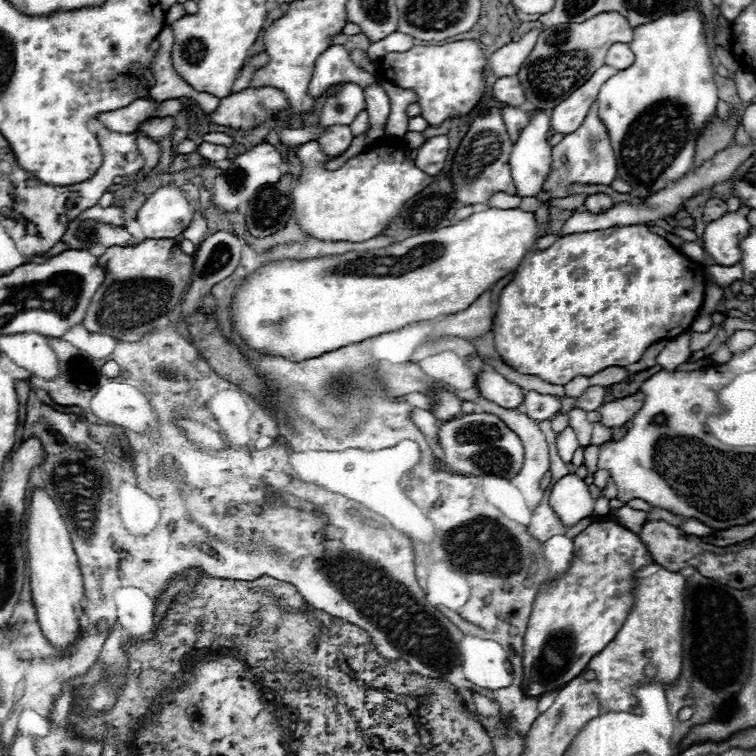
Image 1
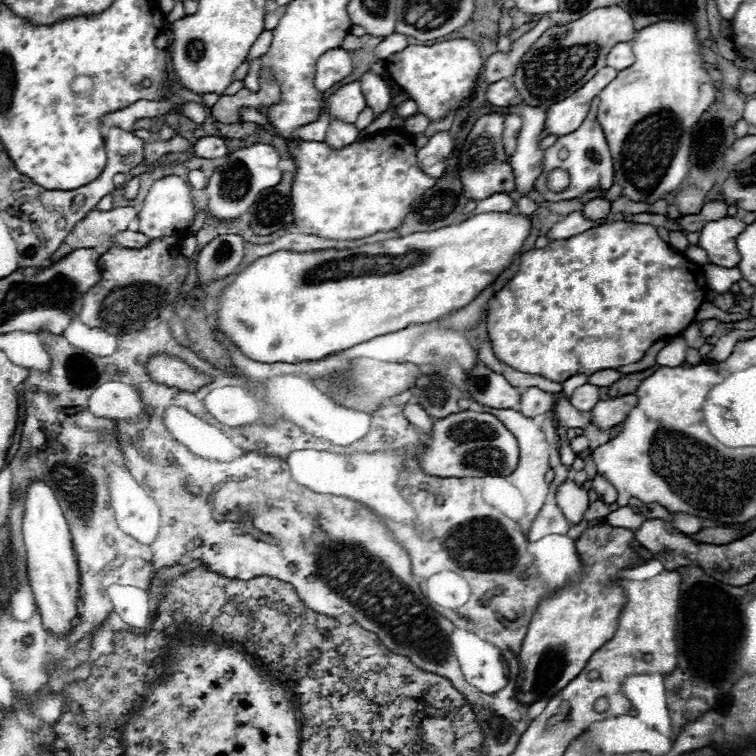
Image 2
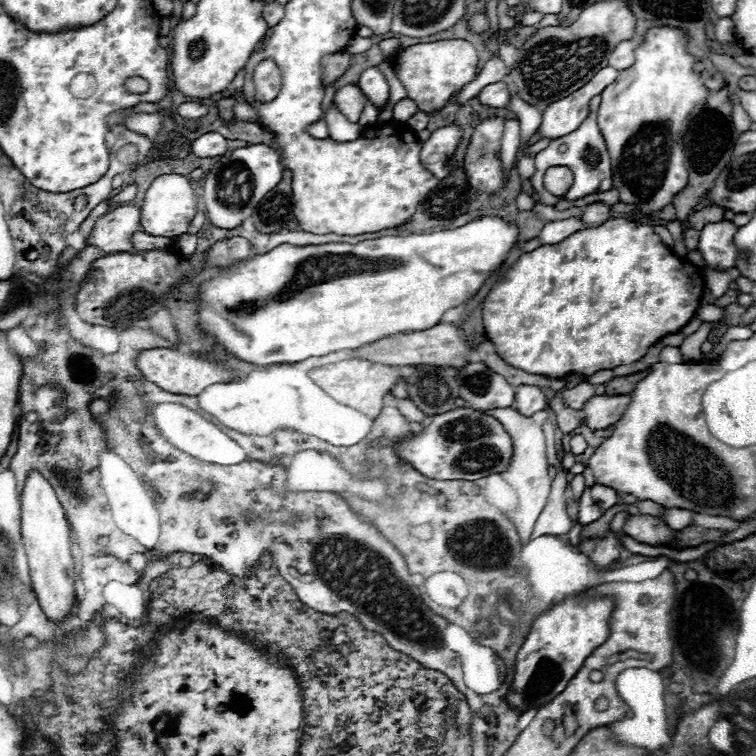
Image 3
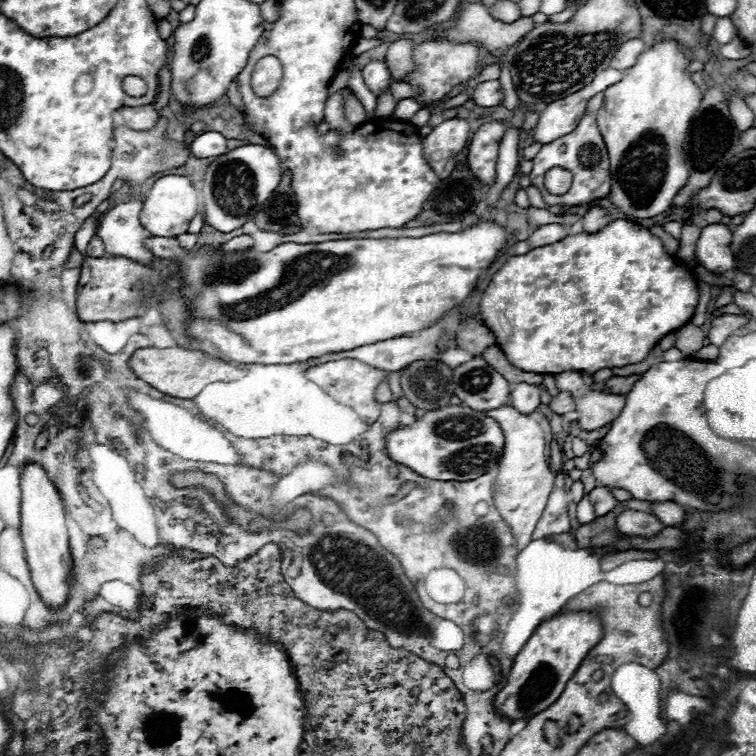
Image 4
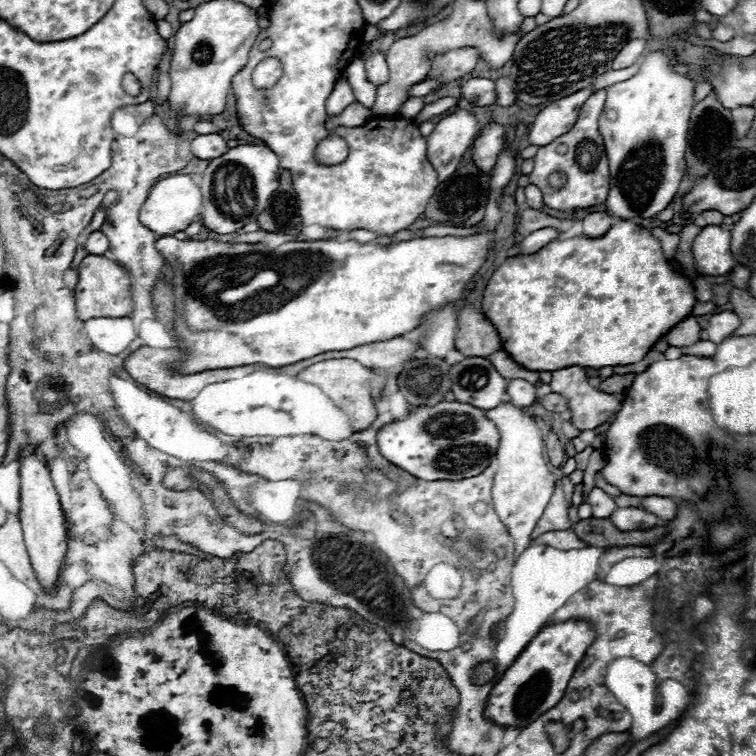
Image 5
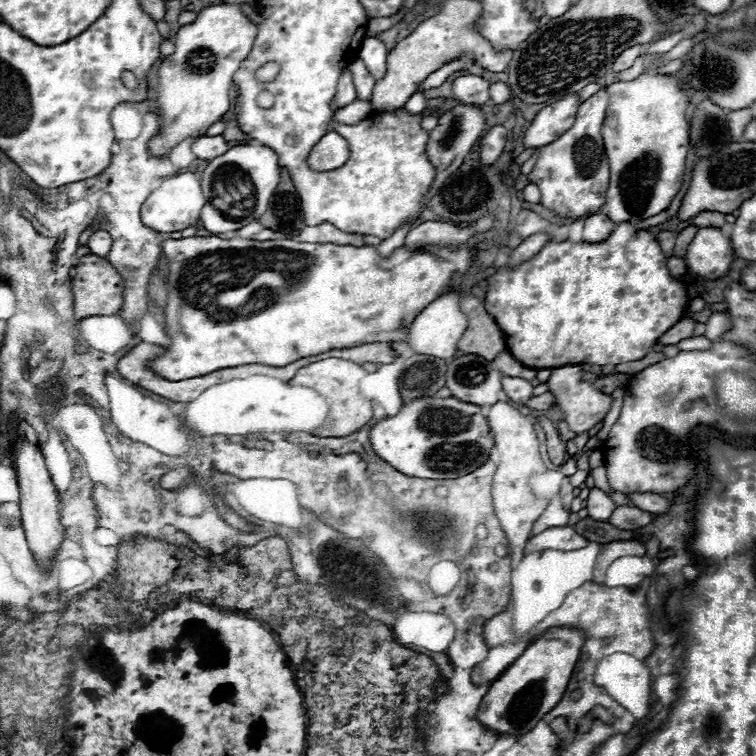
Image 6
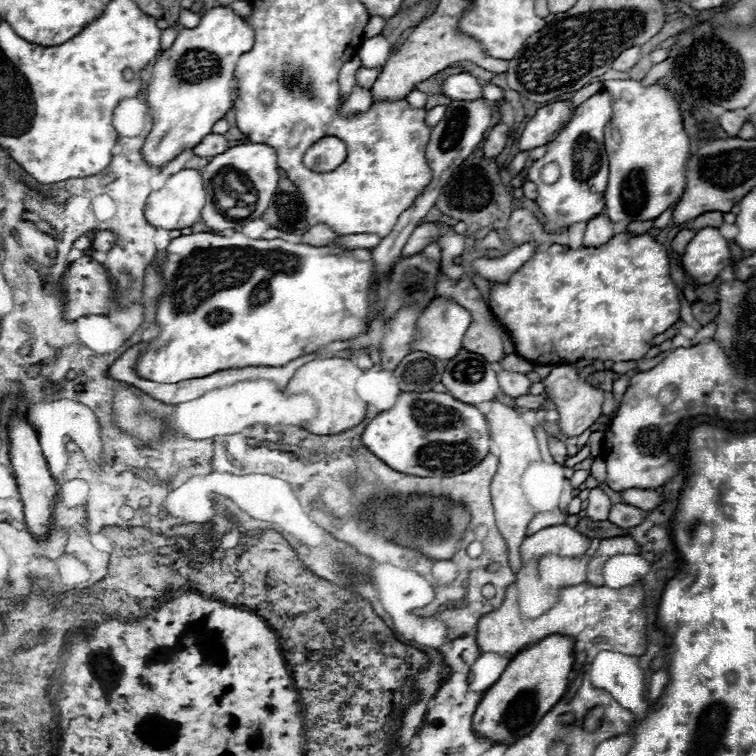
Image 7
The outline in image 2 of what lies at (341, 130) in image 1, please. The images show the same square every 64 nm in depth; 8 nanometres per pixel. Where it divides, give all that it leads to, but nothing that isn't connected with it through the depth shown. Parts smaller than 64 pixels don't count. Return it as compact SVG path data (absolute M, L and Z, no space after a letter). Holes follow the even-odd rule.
M332 120L332 122L330 122L330 128L328 128L328 132L326 132L324 142L326 142L330 148L338 150L338 148L344 148L344 146L356 142L358 134L360 134L360 132L358 132L352 124L346 124L346 122L340 122L340 120Z

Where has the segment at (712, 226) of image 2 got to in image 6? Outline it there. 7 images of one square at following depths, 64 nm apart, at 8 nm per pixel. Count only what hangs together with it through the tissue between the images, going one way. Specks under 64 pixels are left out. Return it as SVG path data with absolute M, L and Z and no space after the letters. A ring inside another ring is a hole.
M700 228L688 246L686 264L702 280L716 280L724 276L734 260L730 238L720 228Z

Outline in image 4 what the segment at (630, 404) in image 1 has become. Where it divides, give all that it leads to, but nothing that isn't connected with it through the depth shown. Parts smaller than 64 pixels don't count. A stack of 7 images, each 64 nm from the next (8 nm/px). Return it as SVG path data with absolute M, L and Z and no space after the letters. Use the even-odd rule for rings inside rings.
M568 370L568 372L556 374L556 382L558 382L560 390L568 390L576 398L576 412L580 414L580 418L576 422L584 430L598 430L598 428L614 422L626 404L624 396L590 390L584 384L582 372L578 372L578 370Z

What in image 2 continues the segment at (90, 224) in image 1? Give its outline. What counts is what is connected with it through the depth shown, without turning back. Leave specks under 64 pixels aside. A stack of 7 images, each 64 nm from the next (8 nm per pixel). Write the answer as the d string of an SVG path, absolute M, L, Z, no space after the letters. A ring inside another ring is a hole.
M130 230L114 234L112 240L114 240L114 244L120 244L120 246L144 246L144 242L150 242L144 234L130 232Z

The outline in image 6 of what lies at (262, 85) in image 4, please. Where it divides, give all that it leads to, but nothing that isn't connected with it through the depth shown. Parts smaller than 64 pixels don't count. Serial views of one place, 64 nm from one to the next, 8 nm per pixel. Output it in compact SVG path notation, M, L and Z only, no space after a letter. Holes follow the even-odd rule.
M268 62L256 70L256 80L258 82L272 82L278 76L278 72L280 72L280 64Z

